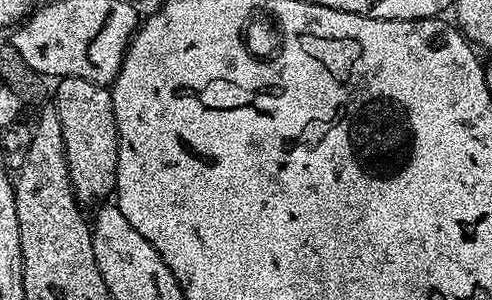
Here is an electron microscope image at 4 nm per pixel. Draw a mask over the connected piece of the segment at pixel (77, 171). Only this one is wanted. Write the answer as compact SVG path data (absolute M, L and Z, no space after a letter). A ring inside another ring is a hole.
M82 77L61 78L57 83L60 84L54 87L54 109L58 113L58 121L62 121L62 141L72 191L81 204L99 204L104 201L99 199L107 195L109 198L116 189L120 134L114 121L111 90Z

